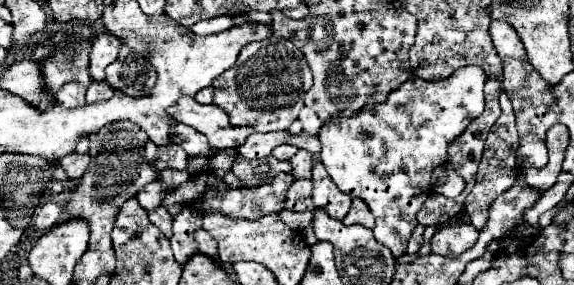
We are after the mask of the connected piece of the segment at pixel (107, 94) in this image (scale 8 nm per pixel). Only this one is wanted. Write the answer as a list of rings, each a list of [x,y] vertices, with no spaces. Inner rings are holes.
[[[91,82],[87,88],[87,102],[97,102],[97,100],[107,100],[113,96],[113,90],[109,88],[107,82]]]

